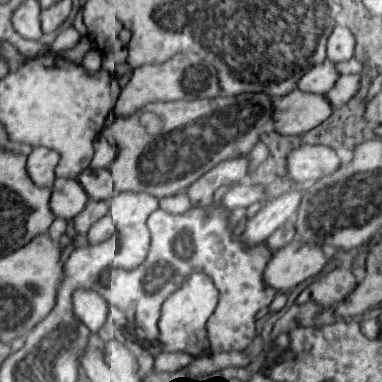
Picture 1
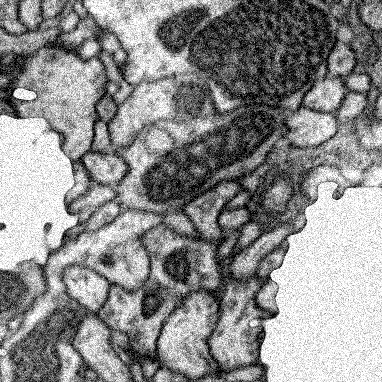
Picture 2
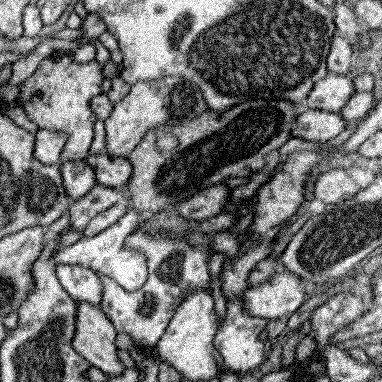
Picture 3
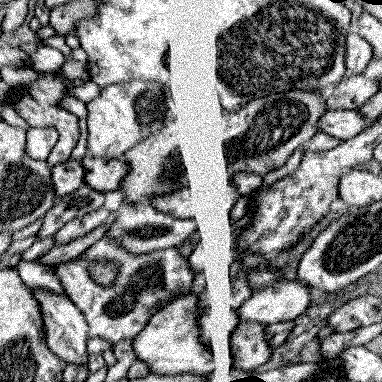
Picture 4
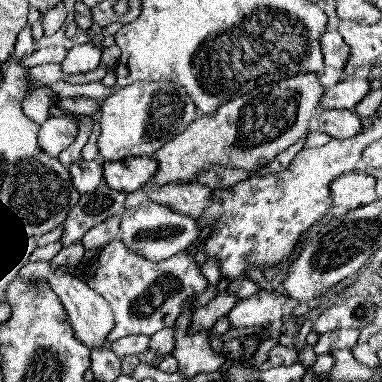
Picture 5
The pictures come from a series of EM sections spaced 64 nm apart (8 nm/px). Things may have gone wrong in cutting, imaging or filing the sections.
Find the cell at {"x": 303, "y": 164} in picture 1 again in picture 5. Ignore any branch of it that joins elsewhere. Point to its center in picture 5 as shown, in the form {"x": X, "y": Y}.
{"x": 352, "y": 190}

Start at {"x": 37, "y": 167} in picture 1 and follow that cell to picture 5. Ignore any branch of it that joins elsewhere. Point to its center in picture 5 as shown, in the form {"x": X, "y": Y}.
{"x": 56, "y": 135}

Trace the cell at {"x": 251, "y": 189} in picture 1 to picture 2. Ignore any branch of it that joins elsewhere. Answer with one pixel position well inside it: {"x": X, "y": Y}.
{"x": 235, "y": 219}

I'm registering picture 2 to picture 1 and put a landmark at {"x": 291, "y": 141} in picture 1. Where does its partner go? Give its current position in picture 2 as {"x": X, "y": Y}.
{"x": 292, "y": 159}

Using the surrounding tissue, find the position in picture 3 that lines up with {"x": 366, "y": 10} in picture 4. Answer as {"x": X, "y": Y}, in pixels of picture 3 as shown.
{"x": 345, "y": 11}

